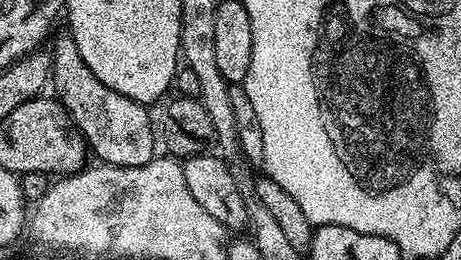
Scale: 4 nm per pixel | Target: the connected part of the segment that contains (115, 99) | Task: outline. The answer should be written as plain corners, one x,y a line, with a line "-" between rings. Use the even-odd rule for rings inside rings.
62,30
56,36
53,37
54,45
48,48
53,95
86,140
87,149
93,155
95,152
101,163
121,168
144,166
155,159
156,124
152,116
146,113
149,112
147,105
138,104
132,98
106,88
104,82
100,82
100,78
88,70
88,62
80,58
80,50
76,50
76,42
69,31

